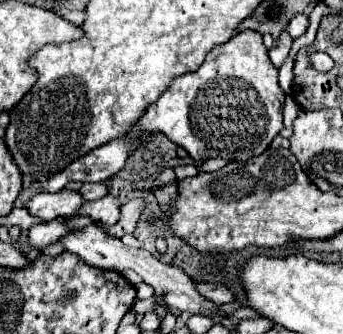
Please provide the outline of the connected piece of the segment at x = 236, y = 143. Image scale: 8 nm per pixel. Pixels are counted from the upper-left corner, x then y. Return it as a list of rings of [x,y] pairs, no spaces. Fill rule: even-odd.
[[[243,30],[243,32],[235,34],[229,42],[215,46],[205,56],[205,60],[197,68],[197,72],[189,72],[189,74],[181,74],[181,76],[173,78],[169,88],[157,98],[157,102],[153,102],[145,110],[145,114],[139,118],[139,122],[133,126],[133,130],[127,134],[127,138],[111,140],[111,142],[95,148],[93,152],[81,156],[77,162],[73,162],[73,166],[67,166],[65,170],[61,170],[61,174],[53,174],[53,178],[49,178],[47,190],[57,192],[67,182],[103,182],[103,180],[115,176],[125,166],[135,138],[143,132],[155,132],[155,130],[165,134],[177,146],[185,148],[187,154],[195,162],[205,162],[211,158],[223,158],[229,162],[247,162],[249,158],[263,154],[269,148],[269,144],[273,142],[273,138],[283,130],[283,114],[281,114],[283,100],[285,100],[285,94],[277,84],[277,72],[267,56],[267,48],[263,46],[261,34],[257,34],[255,30]]]

